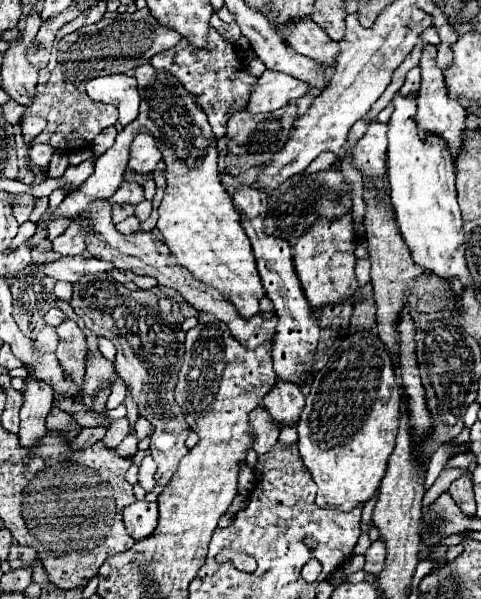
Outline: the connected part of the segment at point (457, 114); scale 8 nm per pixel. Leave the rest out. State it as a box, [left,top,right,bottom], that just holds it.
[415,45,465,159]

